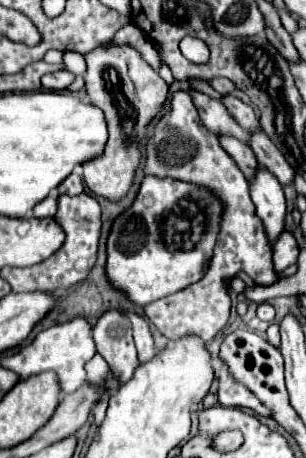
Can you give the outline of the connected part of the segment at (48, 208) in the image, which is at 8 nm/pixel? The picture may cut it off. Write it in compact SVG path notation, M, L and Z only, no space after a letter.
M54 191L52 195L48 195L48 199L44 199L42 203L38 203L34 207L34 215L36 217L54 217L58 211L58 191Z

